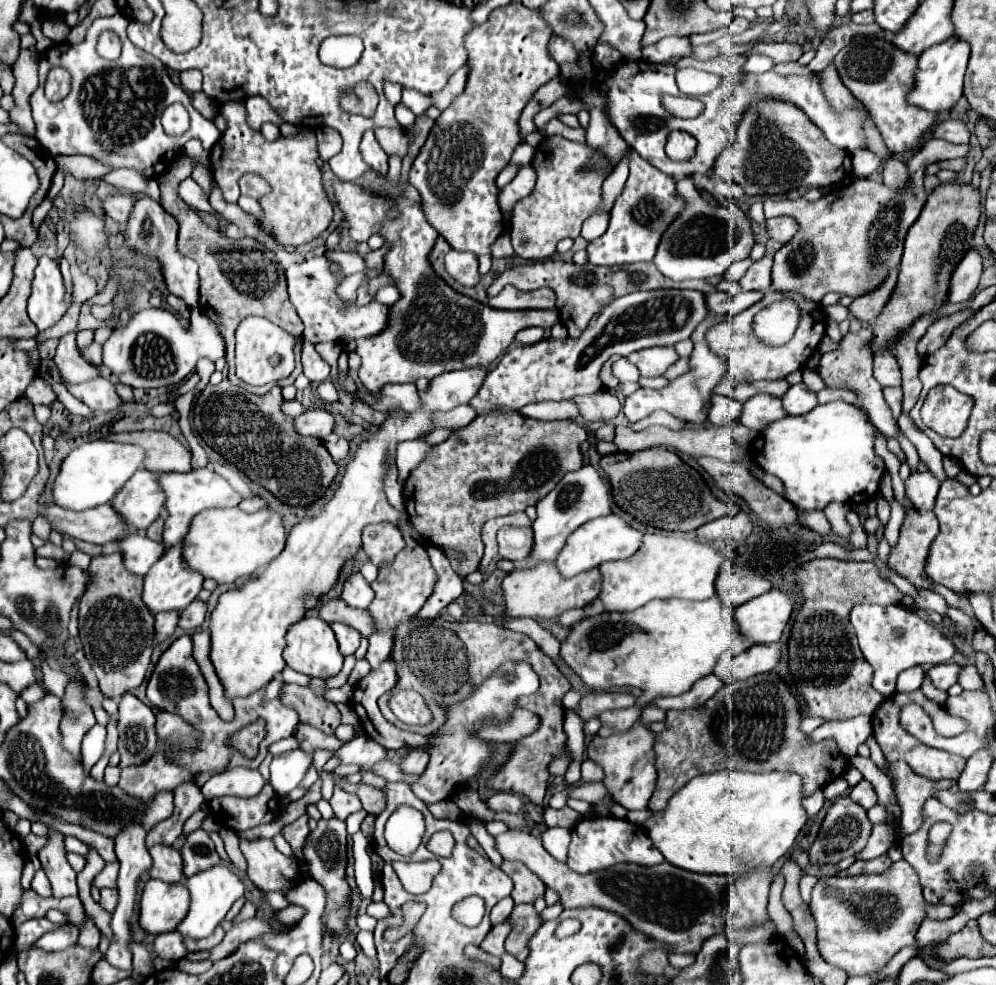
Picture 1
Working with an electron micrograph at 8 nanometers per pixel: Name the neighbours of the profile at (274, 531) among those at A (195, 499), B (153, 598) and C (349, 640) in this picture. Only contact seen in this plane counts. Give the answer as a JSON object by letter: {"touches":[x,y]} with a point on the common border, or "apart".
{"A":{"touches":[202,511]},"B":{"touches":[186,566]},"C":"apart"}

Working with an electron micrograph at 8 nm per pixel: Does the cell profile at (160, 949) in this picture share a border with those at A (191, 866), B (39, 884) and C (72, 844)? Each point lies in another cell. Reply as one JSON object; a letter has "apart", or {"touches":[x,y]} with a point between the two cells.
{"A":"apart","B":"apart","C":"apart"}

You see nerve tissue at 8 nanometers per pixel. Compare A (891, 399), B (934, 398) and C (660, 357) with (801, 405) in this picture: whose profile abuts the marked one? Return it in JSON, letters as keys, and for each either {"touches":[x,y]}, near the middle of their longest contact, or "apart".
{"A":"apart","B":"apart","C":"apart"}

